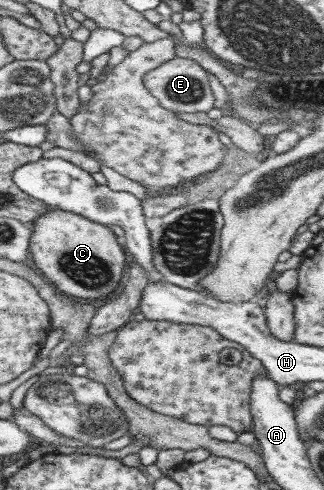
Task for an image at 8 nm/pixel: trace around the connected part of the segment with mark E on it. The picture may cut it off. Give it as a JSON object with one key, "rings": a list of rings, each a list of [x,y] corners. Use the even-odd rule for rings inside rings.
{"rings":[[[174,57],[158,67],[147,71],[142,78],[143,86],[158,101],[161,107],[178,114],[208,112],[213,107],[214,98],[208,86],[206,70],[190,58]]]}

